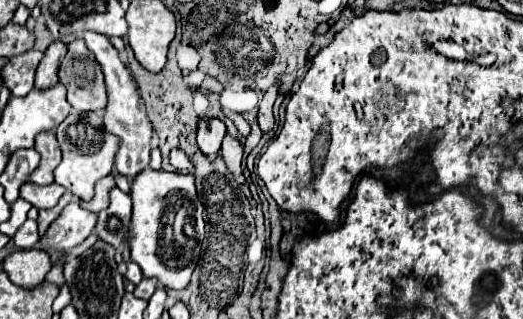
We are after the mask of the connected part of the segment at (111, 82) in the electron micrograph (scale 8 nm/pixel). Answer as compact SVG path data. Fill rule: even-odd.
M86 31L82 35L82 39L86 41L86 47L94 53L96 61L102 65L102 71L104 71L104 77L106 77L108 105L106 105L106 111L104 111L104 127L112 135L116 135L120 139L120 147L116 151L116 163L114 163L114 167L116 167L116 171L120 175L124 175L132 183L134 177L148 167L152 127L148 123L146 113L142 113L138 109L138 93L136 93L136 85L132 81L132 75L130 75L128 67L118 59L118 51L112 47L112 43L108 41L108 37L104 37L100 33Z

